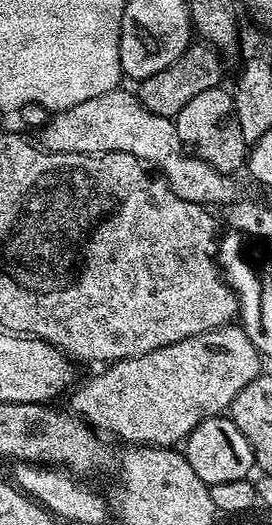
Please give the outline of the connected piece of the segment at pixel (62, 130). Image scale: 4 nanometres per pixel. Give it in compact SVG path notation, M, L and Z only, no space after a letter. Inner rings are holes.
M119 86L108 94L88 98L88 102L55 111L51 115L54 117L42 128L41 147L49 152L87 152L89 156L130 152L136 159L157 169L184 202L203 206L229 205L239 195L234 185L235 177L214 169L208 162L191 154L182 144L171 117L152 114L133 91L125 92L124 89Z

